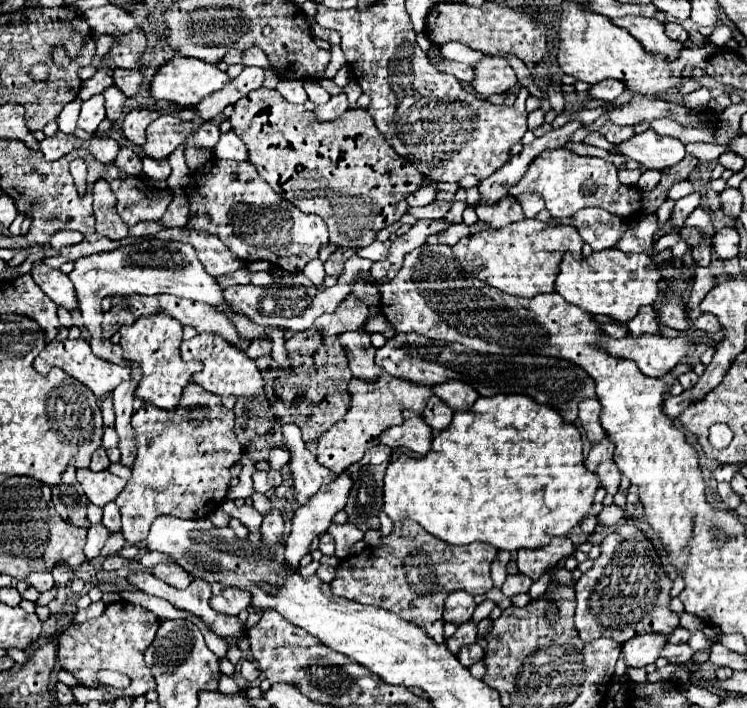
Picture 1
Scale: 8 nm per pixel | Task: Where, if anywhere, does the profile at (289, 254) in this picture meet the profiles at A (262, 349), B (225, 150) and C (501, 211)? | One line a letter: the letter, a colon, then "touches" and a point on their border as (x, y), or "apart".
A: apart
B: touches (230, 159)
C: apart

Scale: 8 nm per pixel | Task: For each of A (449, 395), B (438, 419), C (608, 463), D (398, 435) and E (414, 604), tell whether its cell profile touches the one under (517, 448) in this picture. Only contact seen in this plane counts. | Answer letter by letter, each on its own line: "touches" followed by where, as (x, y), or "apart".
A: touches (469, 408)
B: touches (449, 424)
C: touches (592, 471)
D: touches (429, 448)
E: touches (442, 539)

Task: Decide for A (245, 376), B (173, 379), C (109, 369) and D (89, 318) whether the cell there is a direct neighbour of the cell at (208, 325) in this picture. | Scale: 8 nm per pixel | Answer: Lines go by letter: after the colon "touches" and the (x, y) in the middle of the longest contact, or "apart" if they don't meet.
A: touches (224, 339)
B: touches (172, 316)
C: apart
D: touches (211, 307)

